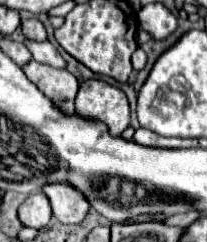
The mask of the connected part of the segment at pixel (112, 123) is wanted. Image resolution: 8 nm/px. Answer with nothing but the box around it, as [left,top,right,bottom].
[75,80,129,136]

